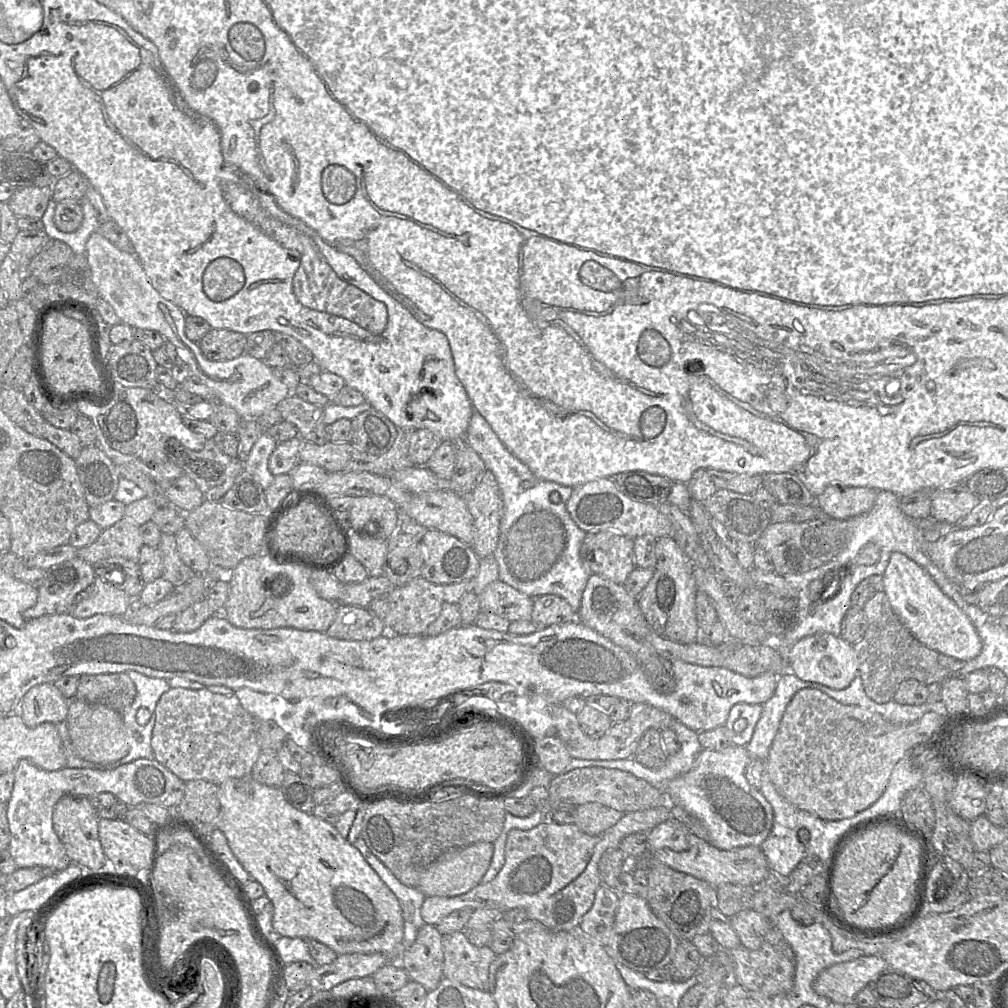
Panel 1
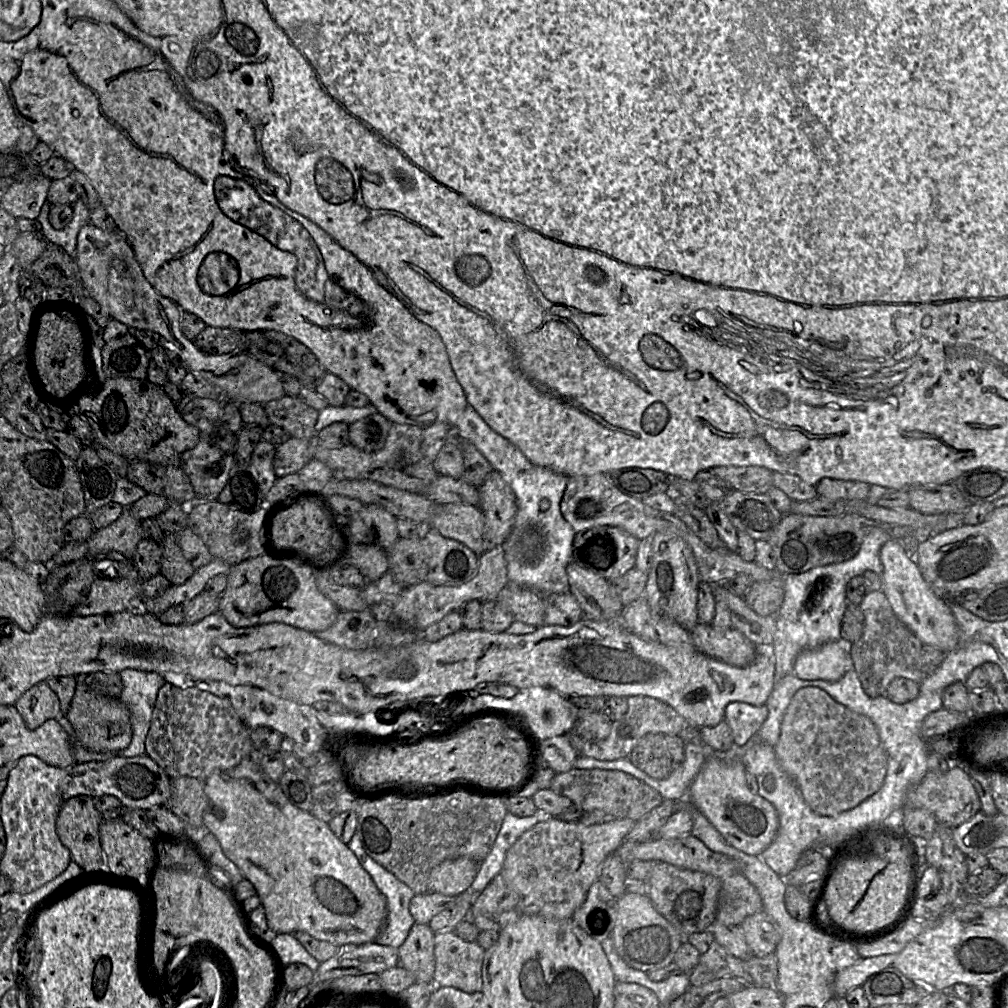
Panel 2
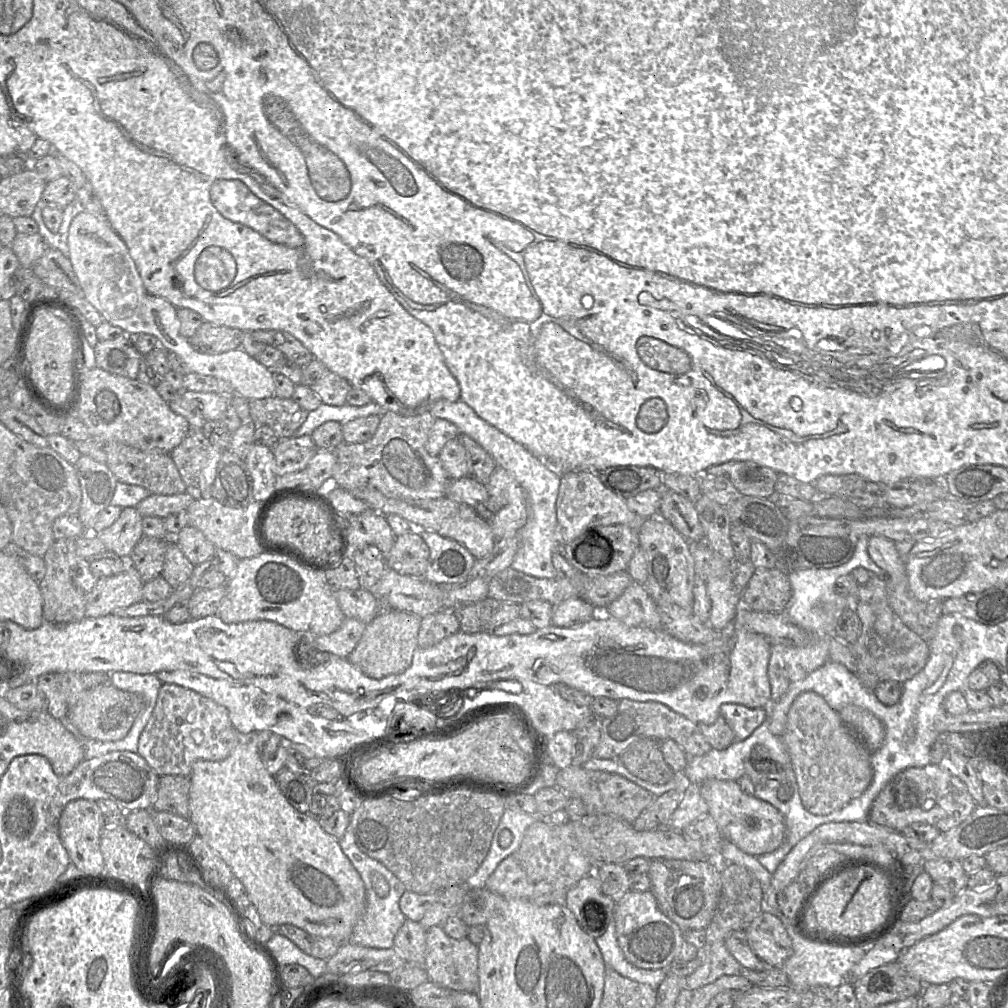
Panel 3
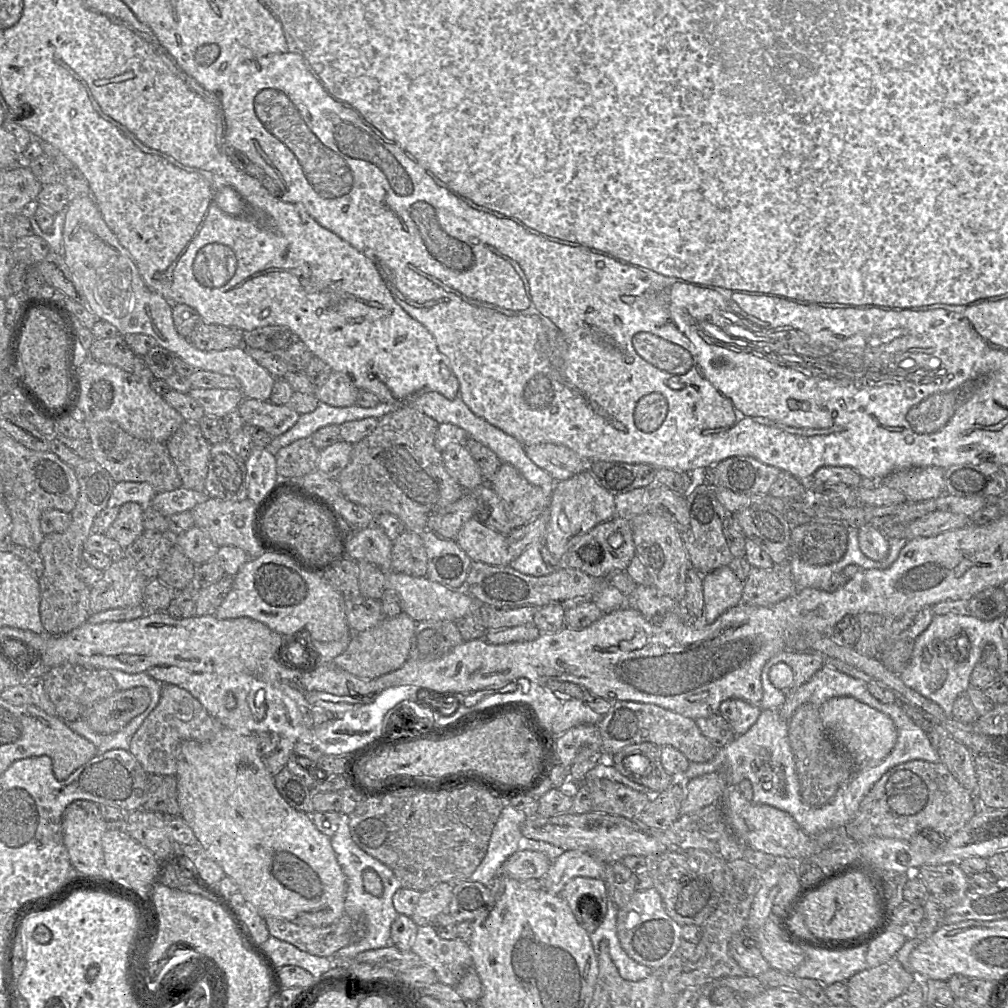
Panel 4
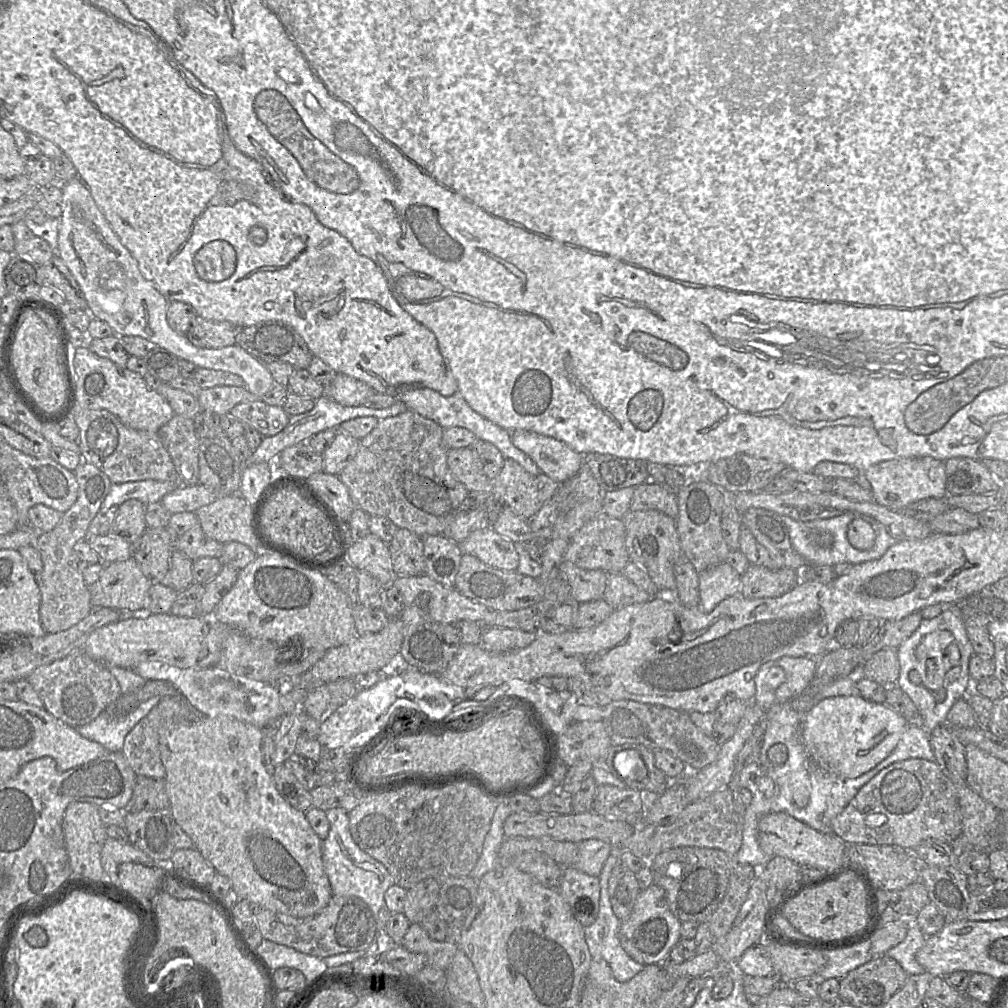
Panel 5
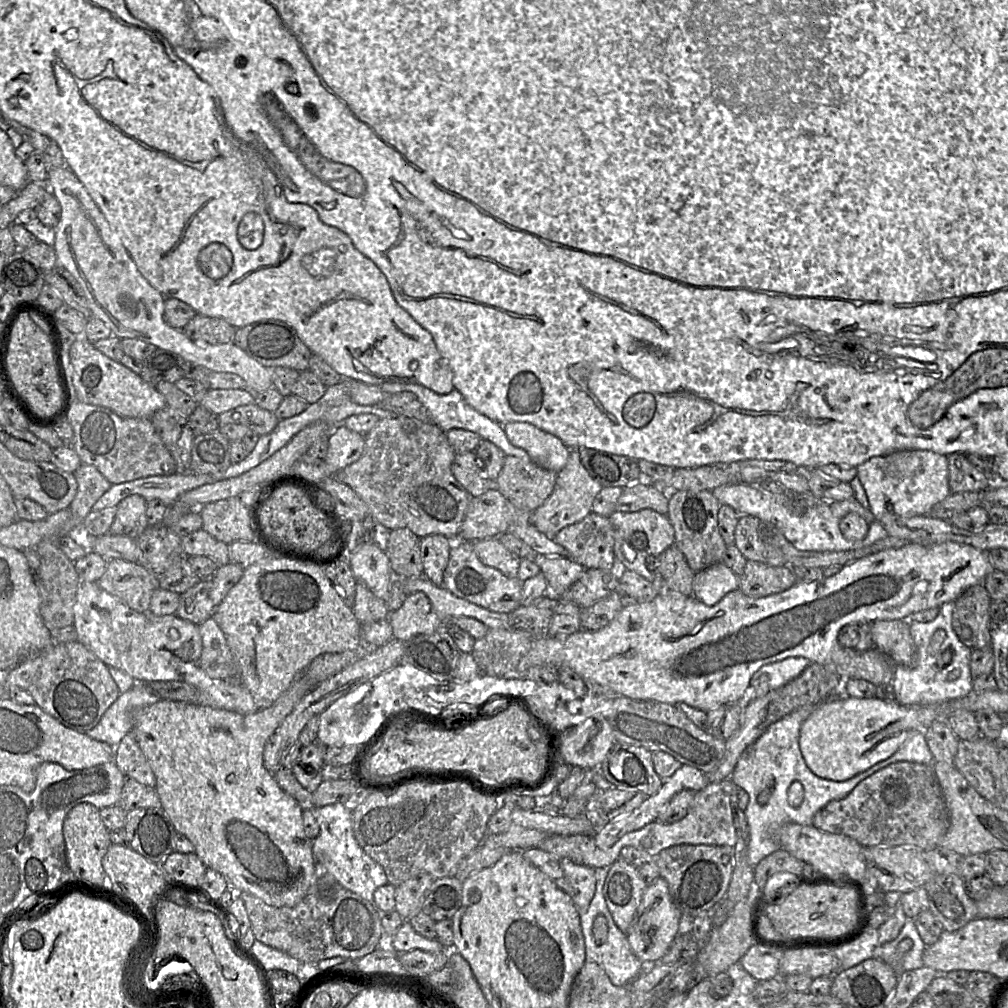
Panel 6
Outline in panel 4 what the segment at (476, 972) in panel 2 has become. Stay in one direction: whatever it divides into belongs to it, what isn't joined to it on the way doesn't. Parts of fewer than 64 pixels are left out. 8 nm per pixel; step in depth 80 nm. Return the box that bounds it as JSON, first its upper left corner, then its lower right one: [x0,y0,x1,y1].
[411,925,472,987]

